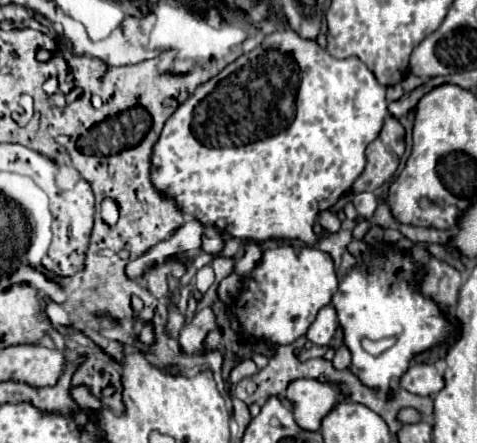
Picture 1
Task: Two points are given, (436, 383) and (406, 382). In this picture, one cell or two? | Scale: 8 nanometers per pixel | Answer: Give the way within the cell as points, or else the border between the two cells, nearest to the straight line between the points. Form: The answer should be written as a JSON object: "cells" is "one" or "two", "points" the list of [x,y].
{"cells":"one","points":[[413,388]]}

